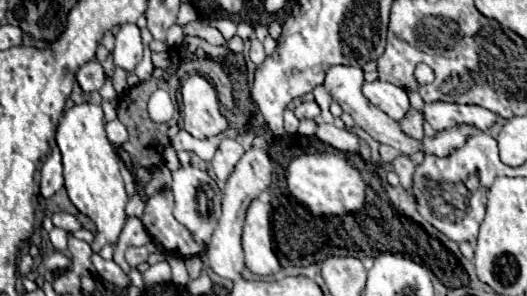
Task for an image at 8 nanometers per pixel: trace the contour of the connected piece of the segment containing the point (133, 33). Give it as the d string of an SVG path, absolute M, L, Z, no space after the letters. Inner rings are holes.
M122 25L116 33L116 47L114 47L114 63L116 67L122 67L126 71L132 71L142 61L142 39L138 25Z

